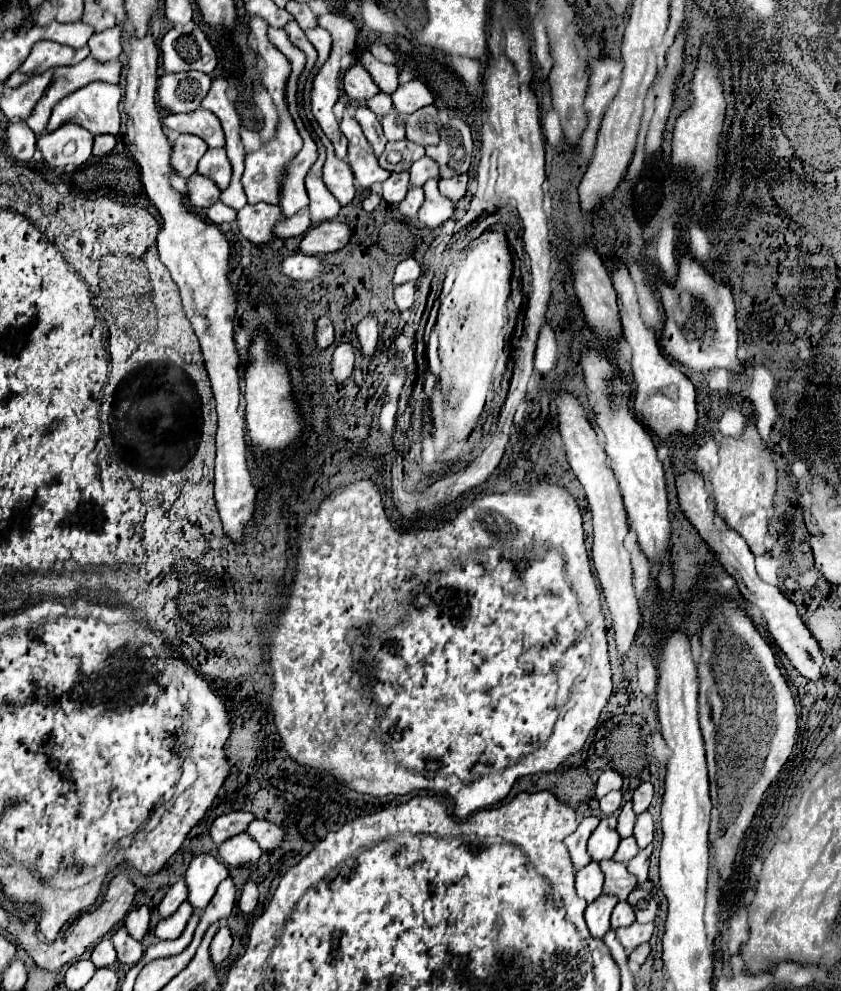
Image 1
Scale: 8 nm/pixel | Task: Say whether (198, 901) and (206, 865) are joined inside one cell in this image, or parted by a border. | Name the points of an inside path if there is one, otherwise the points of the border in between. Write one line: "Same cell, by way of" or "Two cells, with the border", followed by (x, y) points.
Same cell, by way of (196, 883)

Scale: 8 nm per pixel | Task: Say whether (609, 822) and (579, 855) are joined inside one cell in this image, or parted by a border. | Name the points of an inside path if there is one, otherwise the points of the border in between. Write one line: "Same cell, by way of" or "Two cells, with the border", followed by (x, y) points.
Two cells, with the border (592, 861), (591, 855), (588, 851), (588, 841), (591, 837), (591, 834), (595, 831), (595, 828), (597, 828), (597, 826), (599, 825), (601, 816)

